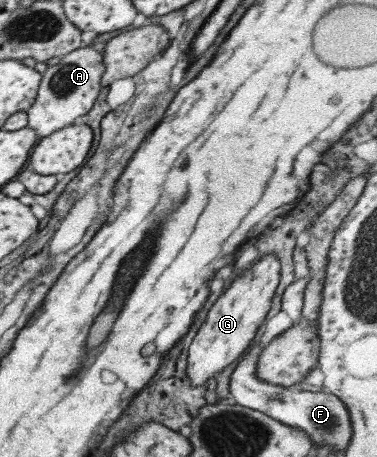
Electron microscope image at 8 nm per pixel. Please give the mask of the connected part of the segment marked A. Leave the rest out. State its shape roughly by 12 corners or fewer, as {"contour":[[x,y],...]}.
{"contour":[[101,46],[47,68],[27,126],[41,139],[72,125],[102,89]]}

